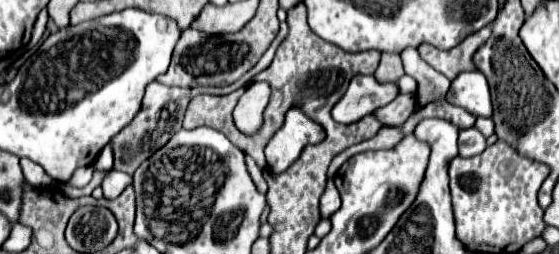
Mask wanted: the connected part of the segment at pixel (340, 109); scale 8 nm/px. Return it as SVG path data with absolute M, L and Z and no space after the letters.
M353 76L345 96L333 108L333 118L341 124L351 124L367 114L387 106L399 94L395 84L379 84L373 76Z

